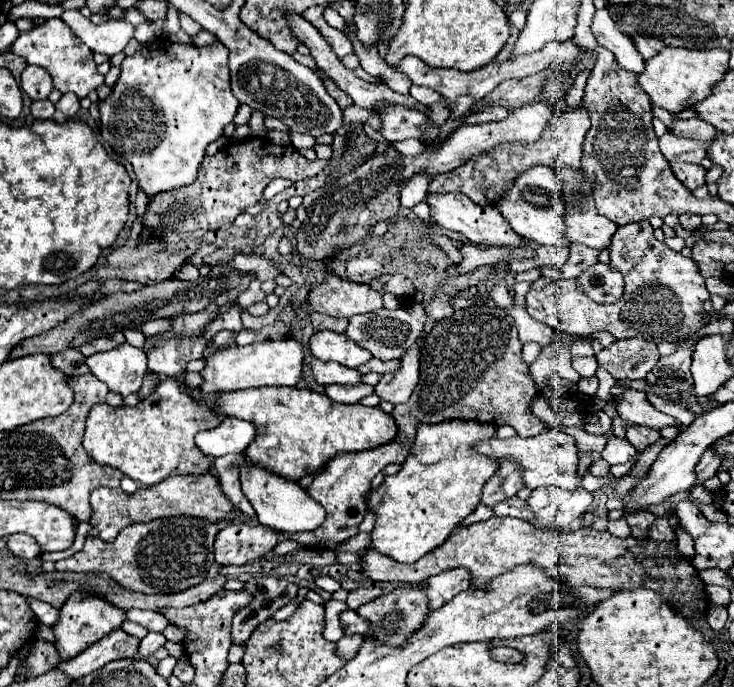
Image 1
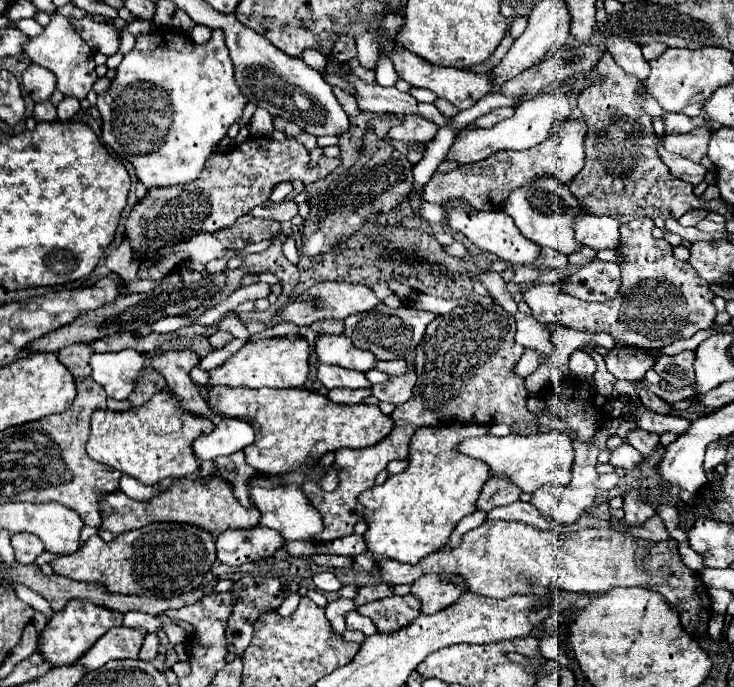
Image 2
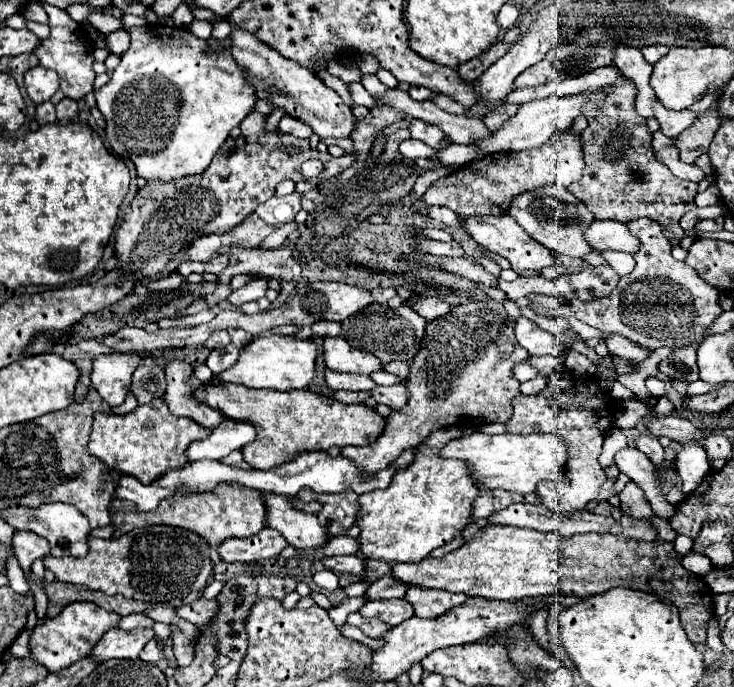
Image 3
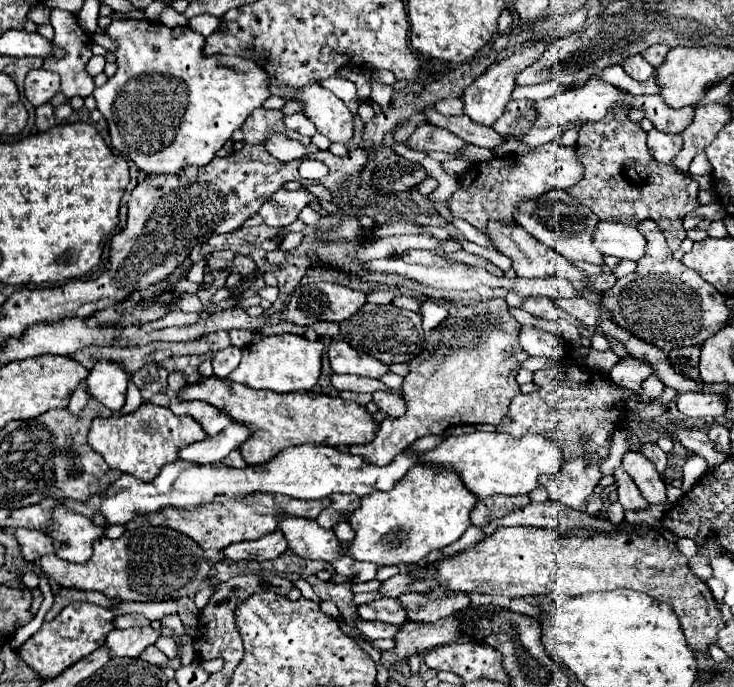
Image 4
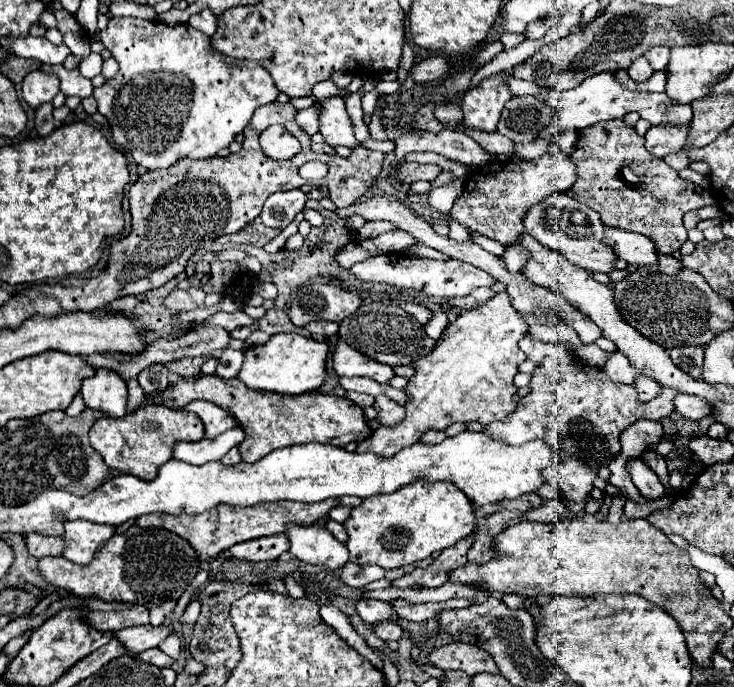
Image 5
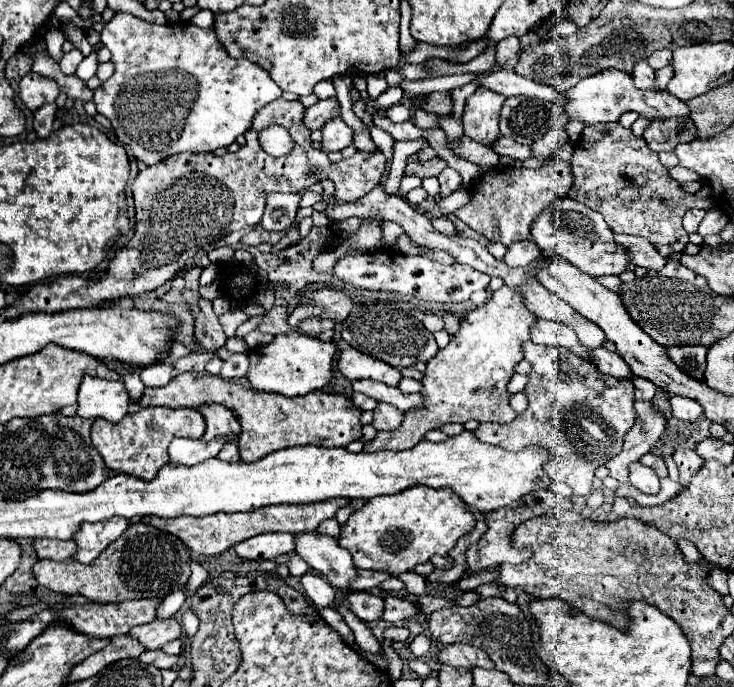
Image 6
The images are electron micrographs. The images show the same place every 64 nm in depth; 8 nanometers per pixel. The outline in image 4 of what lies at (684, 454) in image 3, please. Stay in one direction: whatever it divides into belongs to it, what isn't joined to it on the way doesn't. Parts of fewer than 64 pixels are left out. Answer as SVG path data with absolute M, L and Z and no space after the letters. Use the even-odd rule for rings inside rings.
M688 454L688 460L684 464L684 476L686 476L686 492L700 480L700 476L704 476L704 472L708 470L708 464L702 460L702 456L696 454Z

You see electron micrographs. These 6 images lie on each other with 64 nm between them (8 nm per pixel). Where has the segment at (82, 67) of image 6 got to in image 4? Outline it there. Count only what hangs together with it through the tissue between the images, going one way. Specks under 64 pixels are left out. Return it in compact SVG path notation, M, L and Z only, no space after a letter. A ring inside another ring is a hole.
M92 56L92 58L88 60L88 64L86 64L86 72L94 78L96 74L100 74L100 72L104 70L104 64L106 64L104 56Z

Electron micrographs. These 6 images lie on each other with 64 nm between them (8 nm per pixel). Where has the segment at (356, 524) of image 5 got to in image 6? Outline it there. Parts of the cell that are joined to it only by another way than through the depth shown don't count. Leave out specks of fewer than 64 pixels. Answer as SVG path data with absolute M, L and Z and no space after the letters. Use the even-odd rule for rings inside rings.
M416 486L416 488L410 488L408 492L398 492L392 496L378 496L378 498L368 500L364 508L350 514L348 522L340 530L338 544L342 548L350 550L358 568L388 572L388 574L396 576L396 574L414 570L416 564L430 562L430 558L436 554L448 556L448 552L456 546L458 538L464 536L472 528L472 524L476 524L474 514L470 510L466 510L464 502L456 494L448 492L448 488L436 490L436 488Z

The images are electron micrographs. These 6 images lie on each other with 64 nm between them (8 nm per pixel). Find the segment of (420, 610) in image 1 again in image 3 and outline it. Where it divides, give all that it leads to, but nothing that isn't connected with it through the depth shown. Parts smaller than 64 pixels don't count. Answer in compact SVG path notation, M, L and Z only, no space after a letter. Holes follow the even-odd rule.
M370 600L358 610L364 618L378 618L390 626L398 626L412 618L412 606L402 600Z

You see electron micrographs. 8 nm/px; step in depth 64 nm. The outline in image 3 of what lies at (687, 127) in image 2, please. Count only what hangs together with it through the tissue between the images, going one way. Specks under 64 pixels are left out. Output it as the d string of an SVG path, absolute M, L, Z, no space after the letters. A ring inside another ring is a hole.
M660 100L654 102L652 106L652 116L658 120L660 124L660 132L676 138L680 132L684 132L688 126L692 126L692 122L698 118L696 112L692 112L690 108L684 110L668 110L664 104L660 104Z

